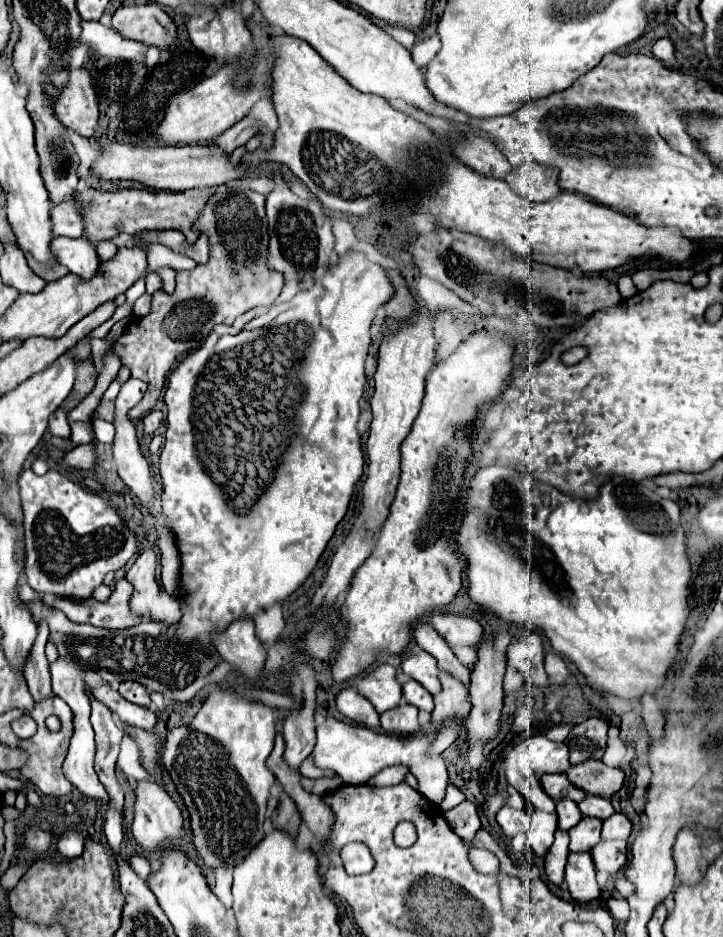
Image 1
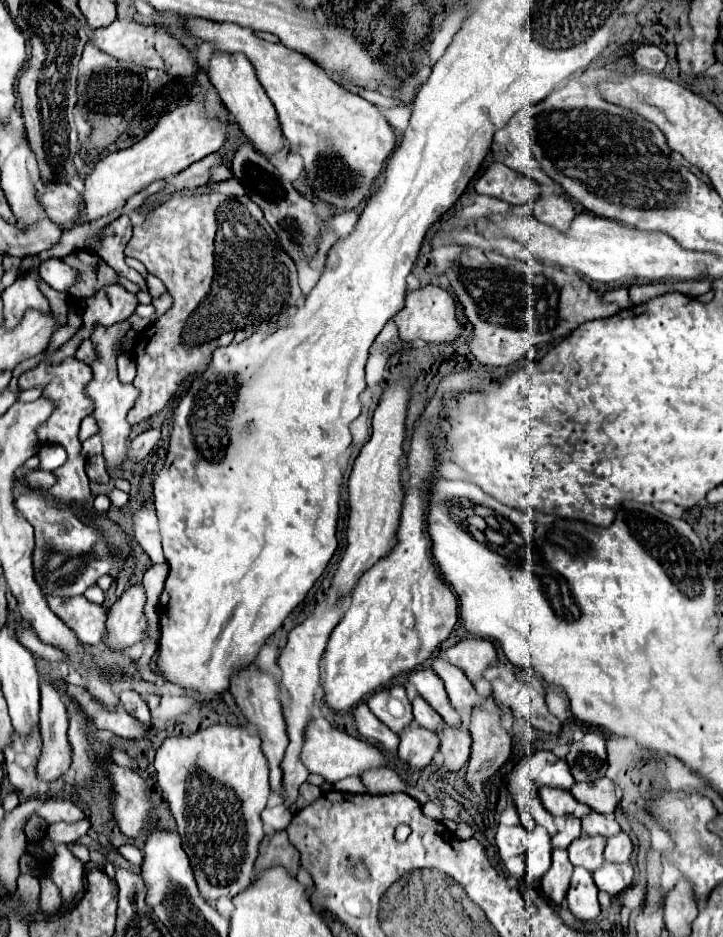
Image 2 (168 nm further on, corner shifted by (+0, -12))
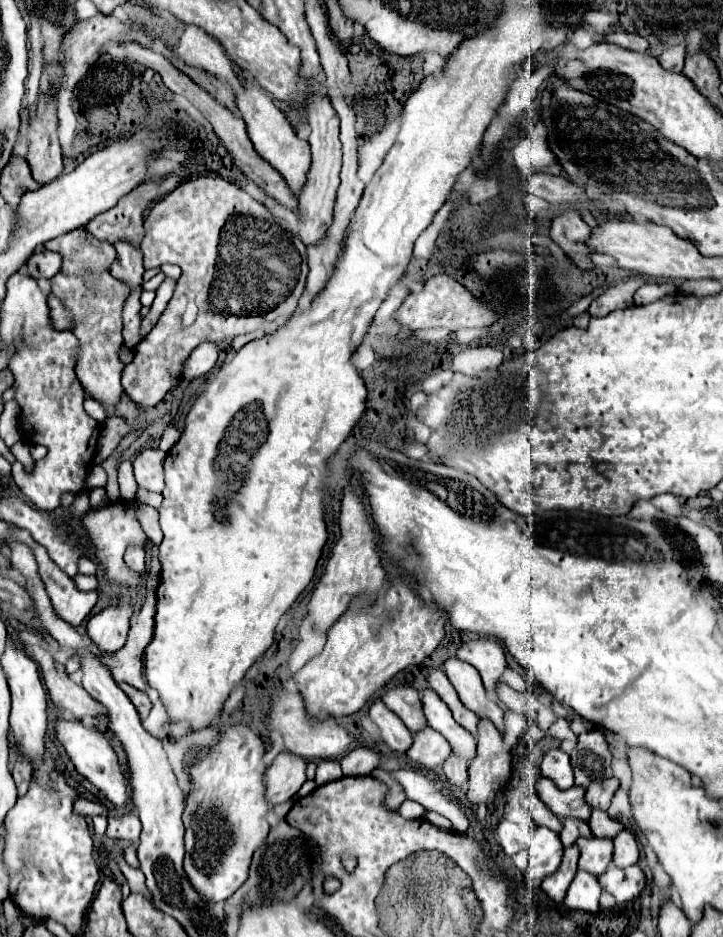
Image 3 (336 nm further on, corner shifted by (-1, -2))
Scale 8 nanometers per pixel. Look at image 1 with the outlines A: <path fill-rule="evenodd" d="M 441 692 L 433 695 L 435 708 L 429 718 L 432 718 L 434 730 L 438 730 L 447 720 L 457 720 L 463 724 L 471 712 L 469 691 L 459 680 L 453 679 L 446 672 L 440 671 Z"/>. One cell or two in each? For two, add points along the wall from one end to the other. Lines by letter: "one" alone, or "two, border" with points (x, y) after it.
A: one

